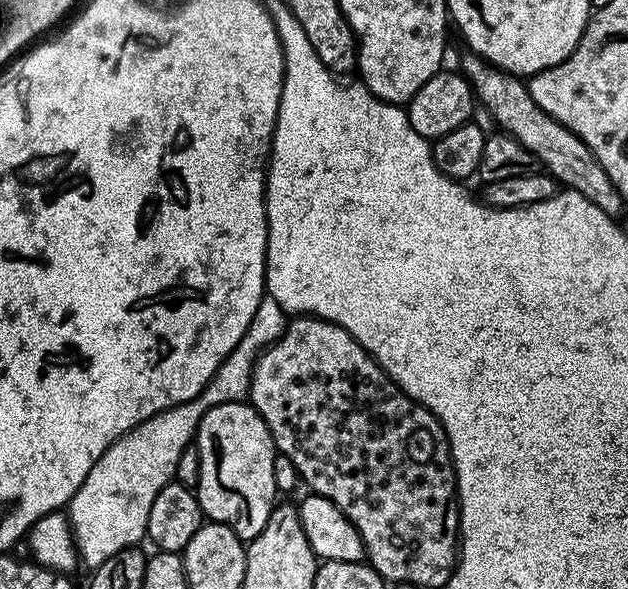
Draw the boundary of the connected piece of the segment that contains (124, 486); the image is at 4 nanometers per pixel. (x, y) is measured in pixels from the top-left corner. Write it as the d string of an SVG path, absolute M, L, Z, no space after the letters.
M263 297L260 305L256 305L256 317L252 317L250 328L244 337L240 337L236 349L228 353L220 369L216 369L210 384L195 399L148 417L148 421L132 428L127 435L121 435L102 454L100 461L92 465L88 477L84 477L84 485L76 489L68 504L74 546L78 549L79 560L87 563L87 568L104 565L104 561L120 553L120 549L141 544L141 539L147 538L146 526L148 513L152 513L152 501L156 501L156 493L177 476L180 453L195 442L204 413L221 403L241 403L249 396L259 355L286 332L287 322L287 313L280 309L277 301Z

